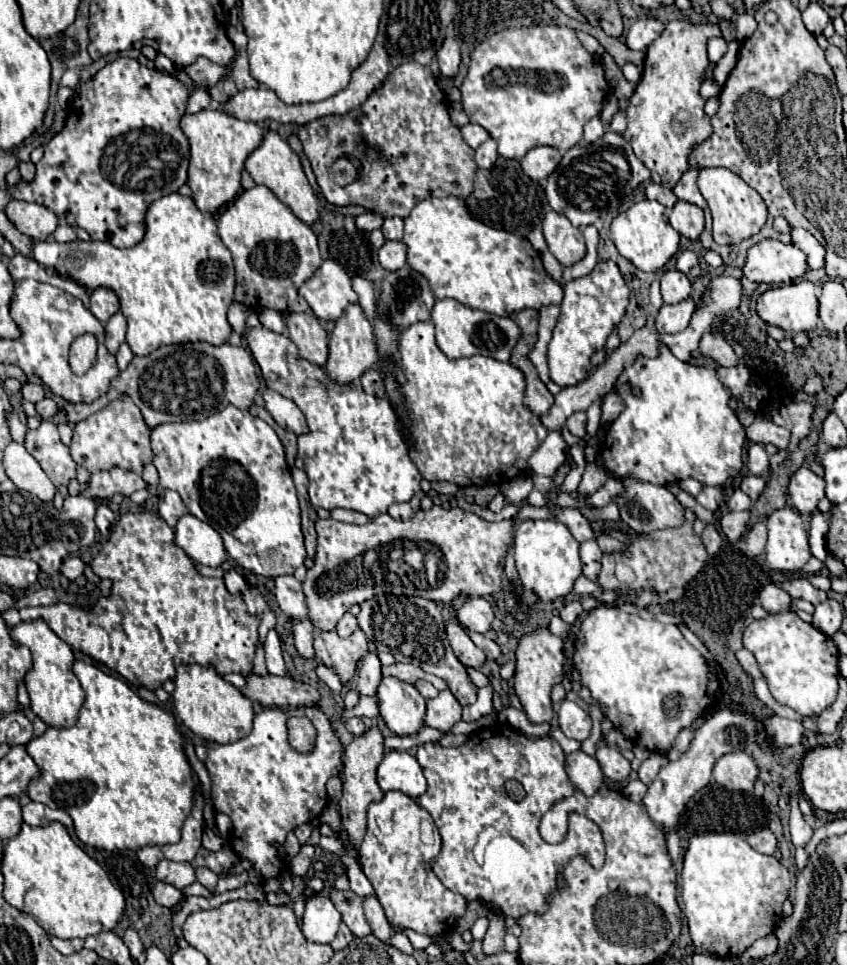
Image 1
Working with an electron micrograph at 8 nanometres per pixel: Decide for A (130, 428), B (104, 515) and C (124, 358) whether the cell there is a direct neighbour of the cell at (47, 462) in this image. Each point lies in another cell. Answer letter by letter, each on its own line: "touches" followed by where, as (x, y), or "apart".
A: touches (71, 456)
B: apart
C: apart

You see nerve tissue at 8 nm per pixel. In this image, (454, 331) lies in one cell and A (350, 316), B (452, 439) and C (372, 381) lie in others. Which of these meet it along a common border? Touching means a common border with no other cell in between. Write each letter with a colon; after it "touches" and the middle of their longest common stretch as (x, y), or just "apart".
A: apart
B: touches (461, 356)
C: apart

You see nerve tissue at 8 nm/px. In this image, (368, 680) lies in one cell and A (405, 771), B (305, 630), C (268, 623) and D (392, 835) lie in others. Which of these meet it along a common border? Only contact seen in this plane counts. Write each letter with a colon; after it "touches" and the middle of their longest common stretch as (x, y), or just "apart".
A: apart
B: apart
C: apart
D: apart

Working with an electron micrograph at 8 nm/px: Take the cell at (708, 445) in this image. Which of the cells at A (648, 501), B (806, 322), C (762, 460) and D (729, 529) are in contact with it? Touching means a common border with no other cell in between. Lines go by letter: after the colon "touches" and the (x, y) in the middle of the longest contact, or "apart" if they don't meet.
A: touches (643, 480)
B: apart
C: touches (744, 455)
D: apart

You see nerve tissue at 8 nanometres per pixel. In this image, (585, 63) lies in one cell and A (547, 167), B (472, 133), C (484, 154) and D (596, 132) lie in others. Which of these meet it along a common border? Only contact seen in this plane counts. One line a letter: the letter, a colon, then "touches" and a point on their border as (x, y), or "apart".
A: touches (538, 146)
B: touches (482, 127)
C: touches (496, 146)
D: touches (585, 124)

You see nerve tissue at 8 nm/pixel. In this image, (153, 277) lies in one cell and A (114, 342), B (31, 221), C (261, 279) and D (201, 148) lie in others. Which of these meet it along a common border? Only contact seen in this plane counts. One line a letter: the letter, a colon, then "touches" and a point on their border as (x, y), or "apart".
A: touches (126, 325)
B: touches (42, 240)
C: touches (231, 256)
D: touches (199, 209)

